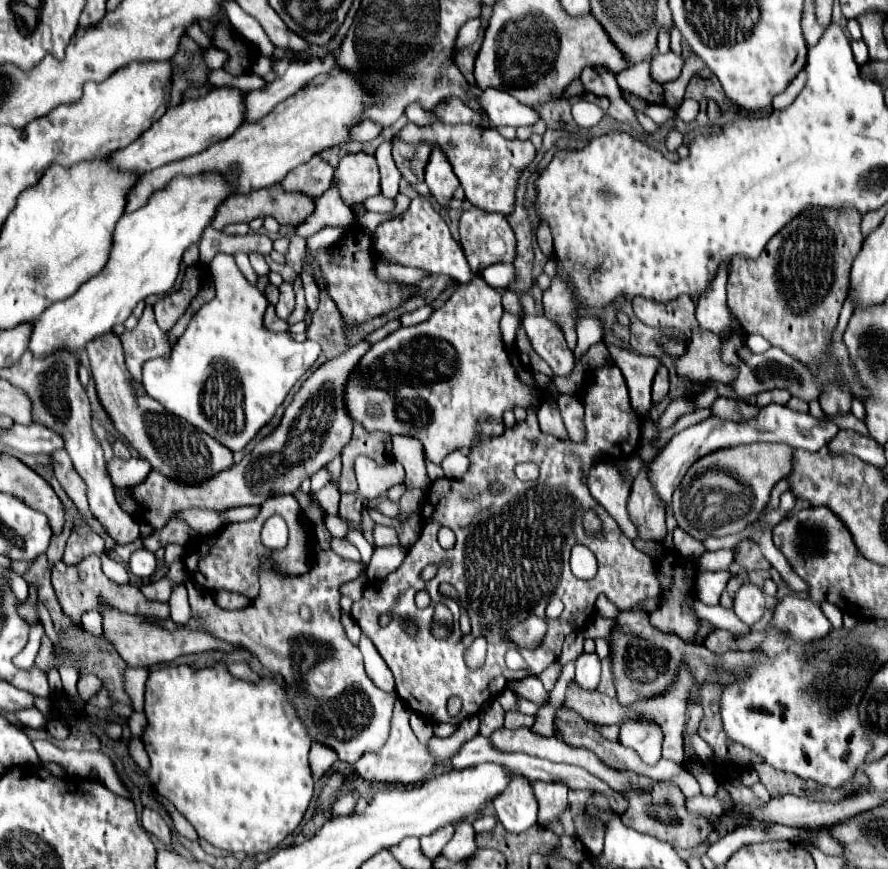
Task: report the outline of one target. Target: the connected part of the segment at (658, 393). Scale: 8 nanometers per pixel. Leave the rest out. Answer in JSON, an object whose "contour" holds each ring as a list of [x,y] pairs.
{"contour":[[[661,365],[657,375],[655,375],[655,381],[653,381],[653,405],[657,405],[659,401],[663,401],[667,397],[669,387],[671,387],[671,383],[669,383],[669,371],[667,371],[667,367]]]}

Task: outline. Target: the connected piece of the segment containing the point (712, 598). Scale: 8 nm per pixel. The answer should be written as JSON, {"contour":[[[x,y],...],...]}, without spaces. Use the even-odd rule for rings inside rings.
{"contour":[[[705,571],[705,573],[699,573],[697,577],[697,583],[695,583],[695,589],[697,589],[697,597],[705,603],[705,605],[717,605],[719,603],[719,597],[725,589],[725,585],[729,583],[729,579],[735,577],[735,573],[731,571]]]}

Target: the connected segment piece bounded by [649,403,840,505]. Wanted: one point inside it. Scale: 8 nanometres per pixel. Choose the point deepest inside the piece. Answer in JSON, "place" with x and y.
{"place":[774,424]}

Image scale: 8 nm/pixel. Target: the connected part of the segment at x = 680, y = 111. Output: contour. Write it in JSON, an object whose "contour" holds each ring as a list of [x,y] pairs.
{"contour":[[[685,99],[679,107],[677,107],[677,111],[675,111],[685,123],[689,123],[689,121],[693,121],[695,117],[697,117],[697,113],[699,113],[699,103],[695,101],[695,99]]]}

